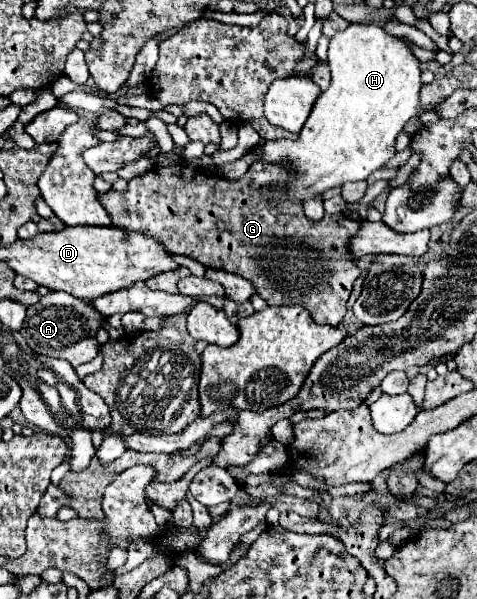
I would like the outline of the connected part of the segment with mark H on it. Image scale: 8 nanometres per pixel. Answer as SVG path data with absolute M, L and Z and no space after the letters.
M349 23L345 31L335 33L329 43L327 65L331 69L331 85L315 101L313 111L299 133L299 139L267 141L263 147L263 161L279 165L287 161L289 169L297 171L297 179L287 183L289 195L297 199L321 195L323 191L343 185L347 181L365 181L373 171L383 169L387 161L395 155L395 137L403 131L405 123L421 111L421 61L403 37L389 35L381 25Z

